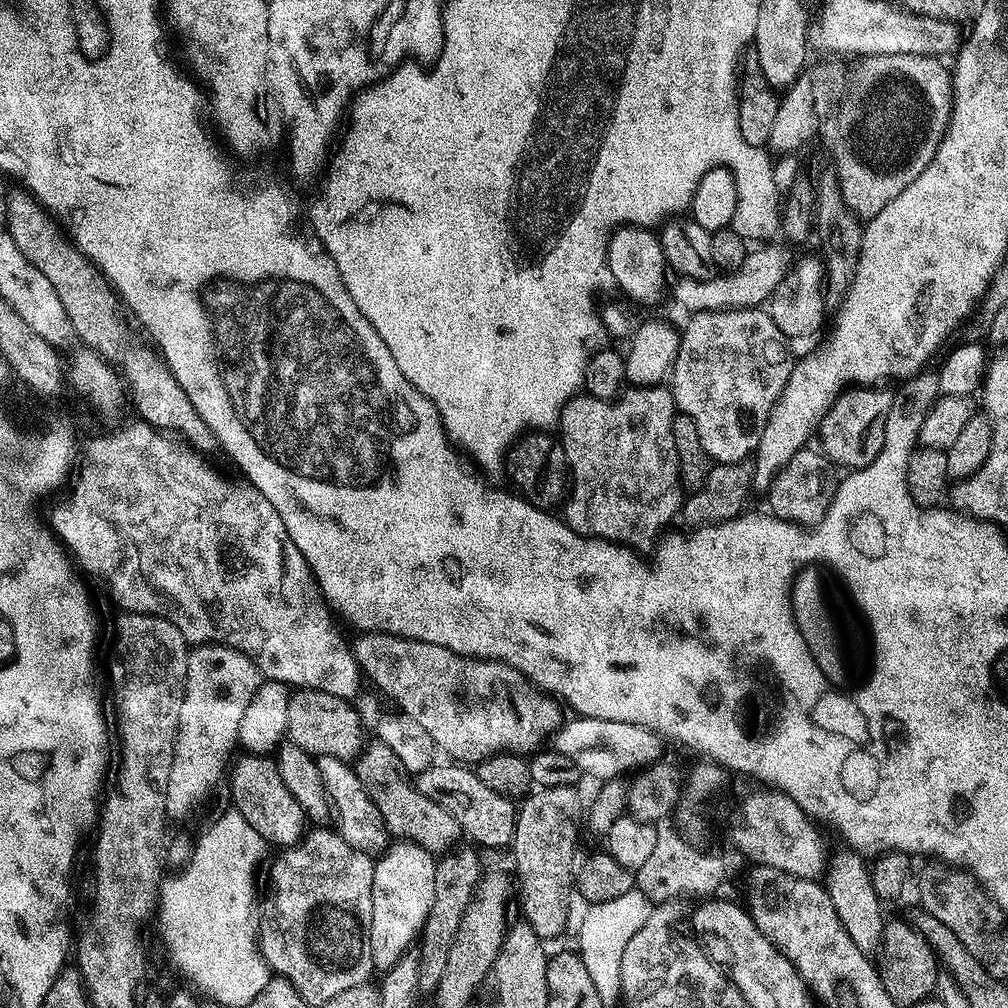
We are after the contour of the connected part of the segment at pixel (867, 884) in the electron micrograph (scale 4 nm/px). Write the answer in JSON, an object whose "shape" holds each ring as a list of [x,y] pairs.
{"shape":[[[843,850],[844,852],[832,852],[826,865],[826,875],[822,884],[827,889],[830,901],[834,904],[834,910],[850,938],[860,950],[872,954],[879,949],[886,916],[880,913],[882,907],[881,898],[875,893],[872,885],[872,873],[865,857],[857,852]]]}

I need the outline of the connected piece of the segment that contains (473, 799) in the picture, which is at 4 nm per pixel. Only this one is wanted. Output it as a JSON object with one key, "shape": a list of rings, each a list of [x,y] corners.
{"shape":[[[433,763],[422,772],[415,773],[414,783],[418,791],[433,799],[443,810],[449,811],[457,820],[461,833],[472,836],[471,843],[484,848],[507,849],[516,836],[517,805],[510,797],[496,794],[484,782],[480,781],[475,771],[463,763]]]}

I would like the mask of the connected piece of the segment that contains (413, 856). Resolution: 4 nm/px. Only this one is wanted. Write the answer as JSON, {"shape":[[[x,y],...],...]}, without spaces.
{"shape":[[[401,839],[396,843],[375,861],[370,954],[373,969],[376,970],[392,968],[394,962],[398,962],[398,958],[402,958],[417,943],[430,914],[430,906],[434,906],[437,857],[411,840]]]}

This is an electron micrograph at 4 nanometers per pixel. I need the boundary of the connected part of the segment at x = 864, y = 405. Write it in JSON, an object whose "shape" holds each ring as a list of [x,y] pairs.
{"shape":[[[852,386],[840,393],[832,409],[820,420],[819,447],[833,465],[841,464],[844,470],[864,468],[878,454],[886,438],[887,419],[890,418],[893,393],[884,386]]]}

